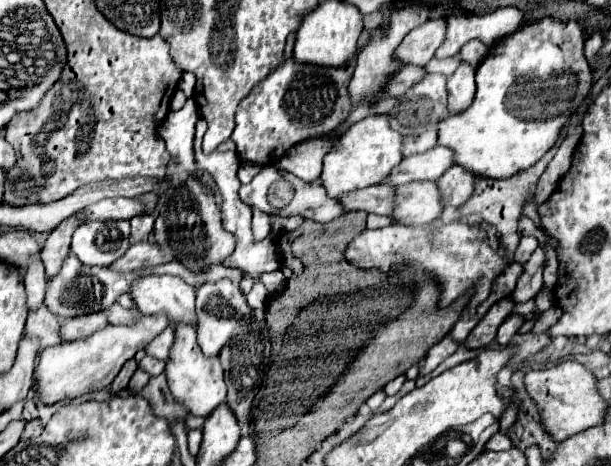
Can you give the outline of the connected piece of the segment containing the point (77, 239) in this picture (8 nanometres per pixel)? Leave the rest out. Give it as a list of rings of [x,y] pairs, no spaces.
[[[86,221],[72,235],[72,253],[82,265],[110,265],[128,247],[128,221]]]

